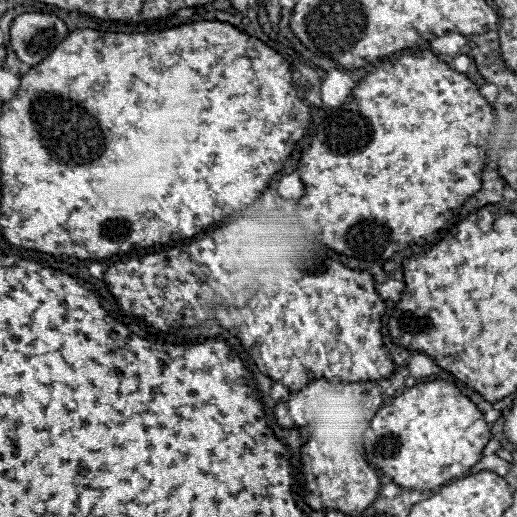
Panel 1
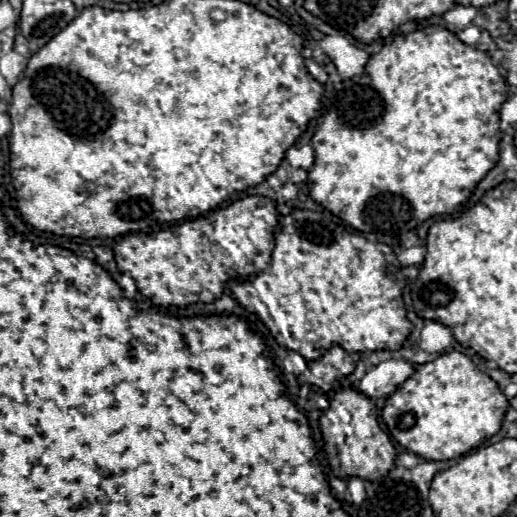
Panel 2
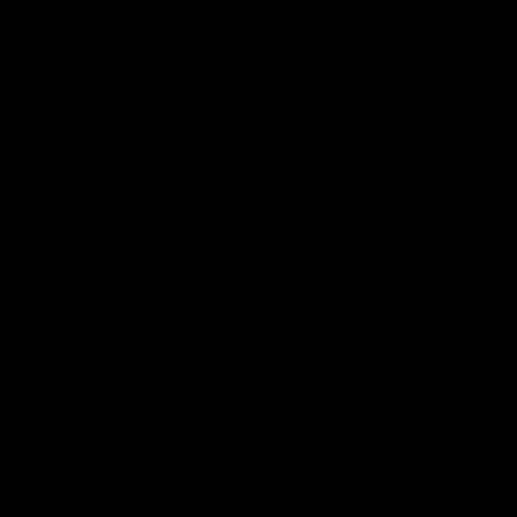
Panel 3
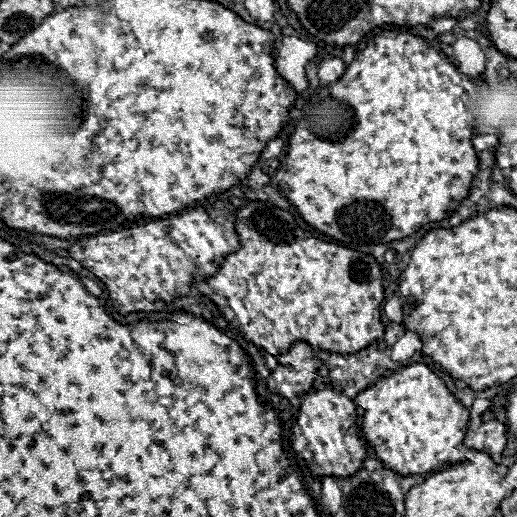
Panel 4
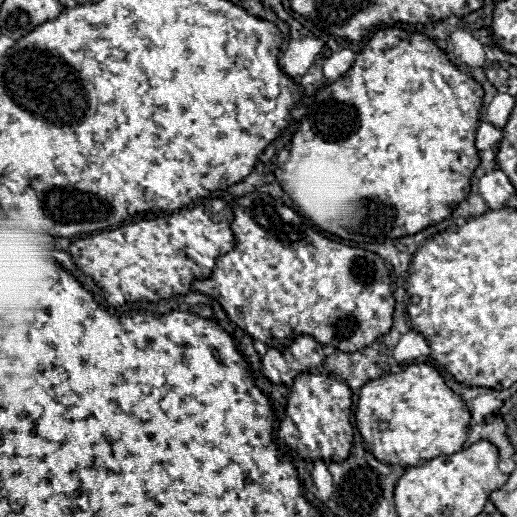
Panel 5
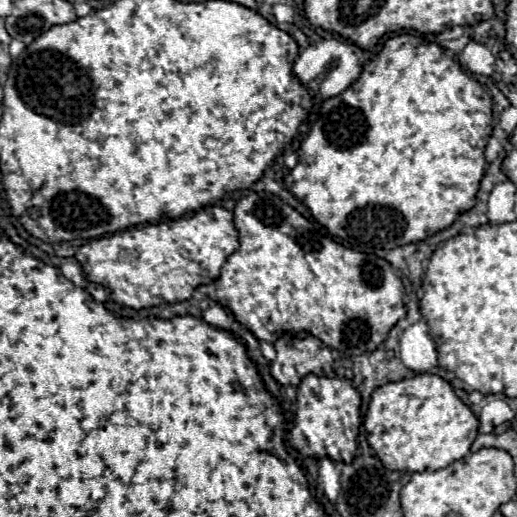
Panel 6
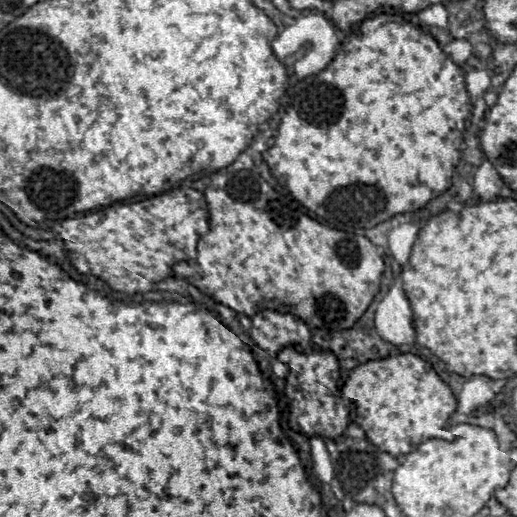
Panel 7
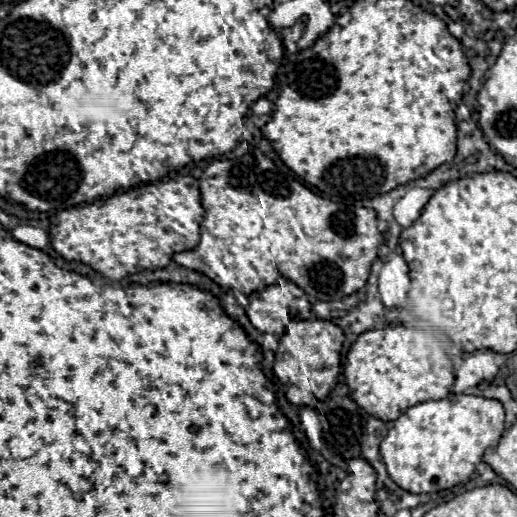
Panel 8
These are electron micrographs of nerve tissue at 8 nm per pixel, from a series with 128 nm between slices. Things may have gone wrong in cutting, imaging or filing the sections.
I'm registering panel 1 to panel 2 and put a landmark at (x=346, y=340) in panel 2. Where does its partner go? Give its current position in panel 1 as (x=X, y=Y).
(x=325, y=361)

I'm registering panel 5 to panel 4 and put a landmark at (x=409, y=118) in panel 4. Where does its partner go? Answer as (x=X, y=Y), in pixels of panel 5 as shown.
(x=415, y=122)

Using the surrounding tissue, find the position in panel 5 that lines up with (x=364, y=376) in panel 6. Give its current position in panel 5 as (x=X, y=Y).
(x=352, y=364)

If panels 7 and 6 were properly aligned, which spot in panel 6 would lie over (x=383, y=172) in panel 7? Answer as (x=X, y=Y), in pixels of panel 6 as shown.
(x=403, y=188)

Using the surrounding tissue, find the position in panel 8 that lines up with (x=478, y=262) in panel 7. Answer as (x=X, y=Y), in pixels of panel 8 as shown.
(x=480, y=238)

